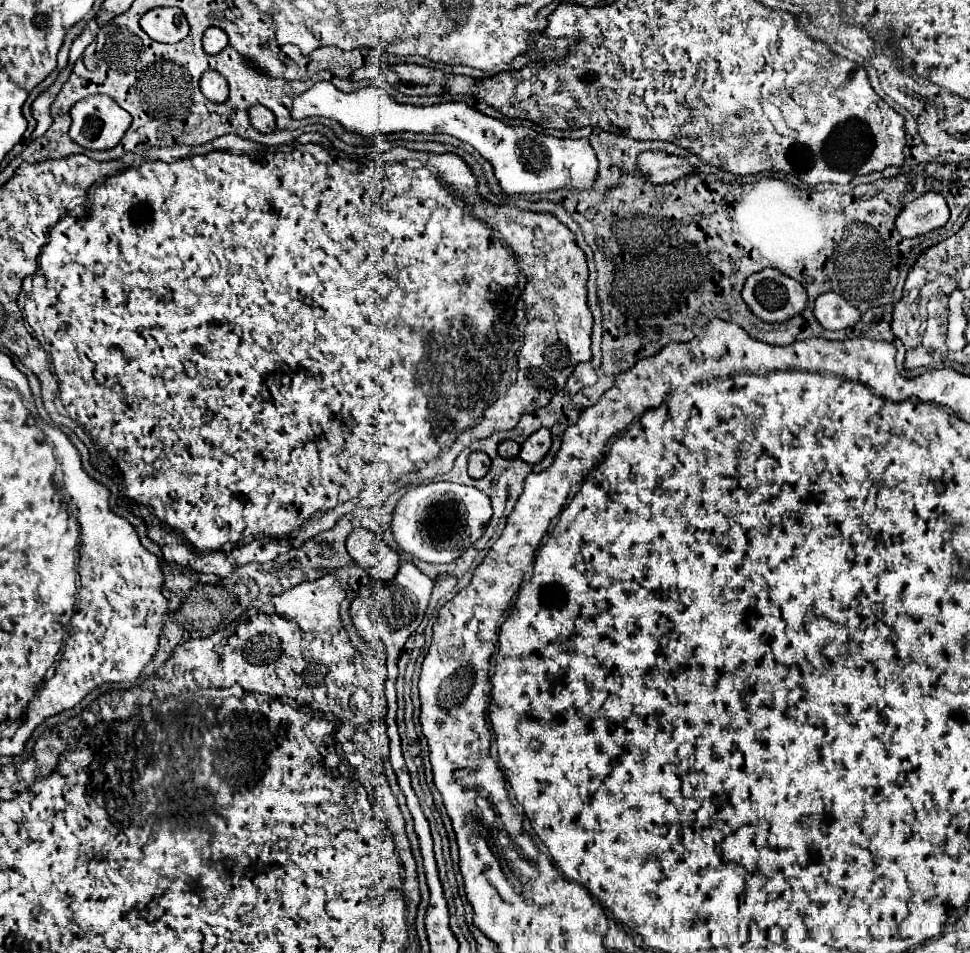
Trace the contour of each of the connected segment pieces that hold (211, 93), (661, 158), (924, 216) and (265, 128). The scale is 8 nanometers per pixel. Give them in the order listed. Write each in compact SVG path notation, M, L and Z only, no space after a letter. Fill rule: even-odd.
M208 70L204 76L202 76L202 82L200 82L200 88L204 92L204 96L212 102L224 102L228 98L228 82L226 78L216 72L216 70Z
M642 152L636 158L636 168L652 184L670 184L694 172L686 158L664 154L664 152Z
M926 192L924 196L904 206L904 210L896 218L896 228L904 238L914 238L942 228L948 222L948 216L950 210L944 196L936 192Z
M252 106L252 108L248 110L248 118L250 118L250 124L252 124L258 132L262 132L262 134L276 130L274 114L272 114L268 108L264 108L264 106Z

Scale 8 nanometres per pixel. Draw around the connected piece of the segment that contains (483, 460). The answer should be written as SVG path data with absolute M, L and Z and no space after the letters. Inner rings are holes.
M472 452L468 458L468 474L472 478L484 478L490 468L490 458L484 452Z

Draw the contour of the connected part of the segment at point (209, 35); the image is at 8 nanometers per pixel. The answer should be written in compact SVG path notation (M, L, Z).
M208 28L204 32L204 38L202 38L202 46L208 54L218 54L220 50L224 50L228 46L228 36L224 30L220 28Z

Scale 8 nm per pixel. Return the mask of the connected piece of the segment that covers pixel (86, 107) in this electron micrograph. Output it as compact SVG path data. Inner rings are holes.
M96 94L76 102L70 110L70 138L90 150L114 148L130 128L130 114L114 98Z

